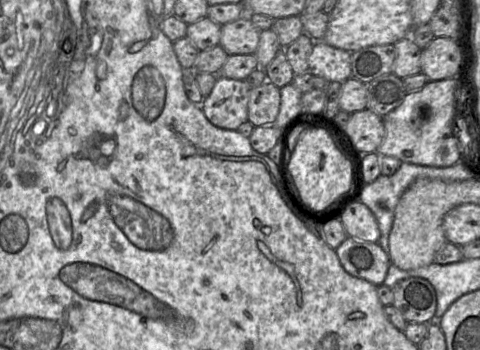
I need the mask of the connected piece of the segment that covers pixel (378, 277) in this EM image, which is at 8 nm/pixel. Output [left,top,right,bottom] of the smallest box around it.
[335,237,391,286]

